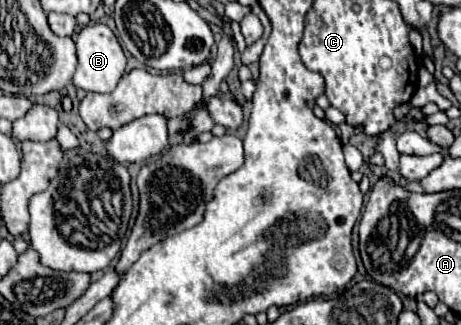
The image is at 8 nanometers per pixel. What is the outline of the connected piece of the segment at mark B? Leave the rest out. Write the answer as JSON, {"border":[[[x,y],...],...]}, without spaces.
{"border":[[[88,24],[78,32],[76,48],[78,48],[78,68],[72,80],[74,86],[86,92],[112,92],[126,68],[126,56],[114,32],[104,24]]]}

